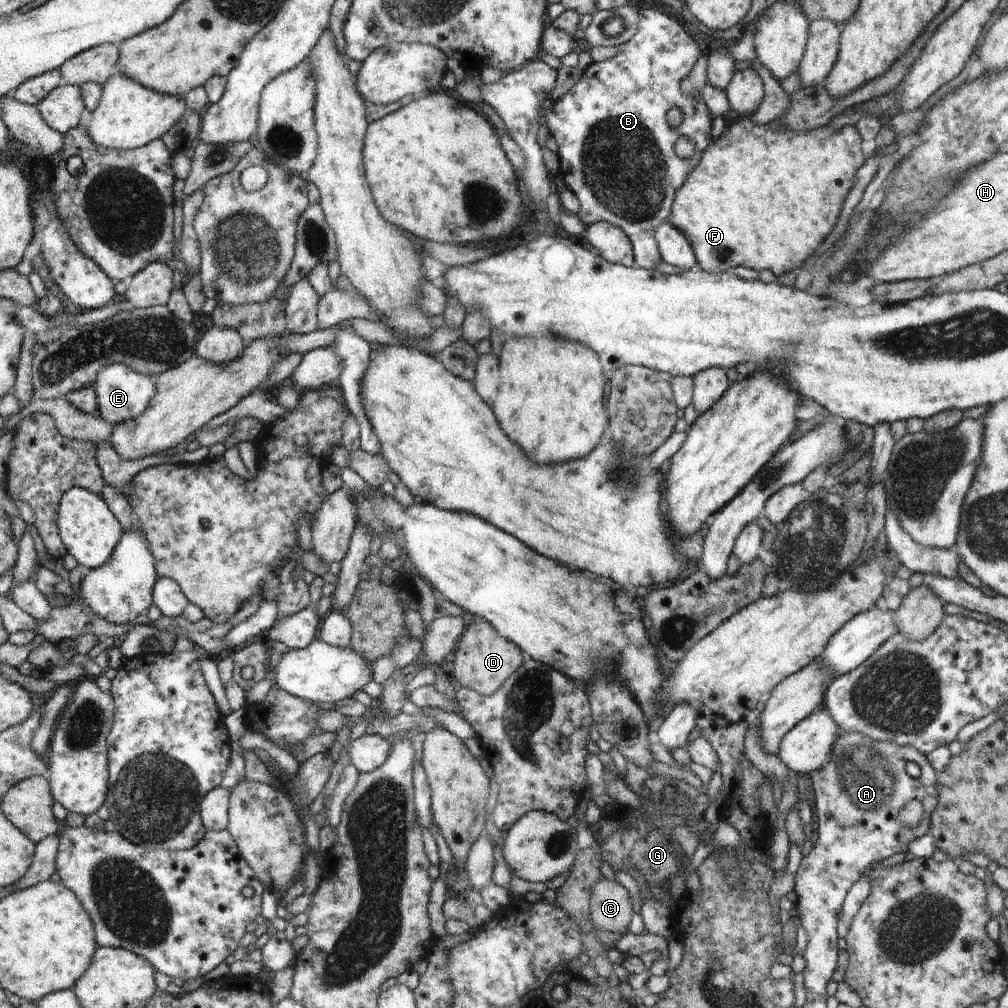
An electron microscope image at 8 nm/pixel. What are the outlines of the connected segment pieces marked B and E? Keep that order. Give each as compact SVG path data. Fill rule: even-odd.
M644 8L640 10L640 15L638 16L638 32L636 32L630 40L618 47L618 54L616 54L613 59L603 62L592 62L592 64L583 71L582 78L580 78L579 82L572 86L572 88L563 94L556 102L553 102L551 109L547 111L545 116L550 134L554 137L559 146L560 184L562 187L572 191L580 202L580 210L577 214L578 219L584 223L586 228L600 221L608 222L608 224L620 228L625 236L628 236L632 244L635 267L651 270L656 268L662 261L656 246L656 240L654 240L654 232L660 224L668 221L676 190L682 188L686 176L699 165L702 152L711 144L711 140L713 139L711 132L713 126L712 112L708 111L708 108L704 105L704 100L701 96L682 94L682 90L680 90L682 80L690 76L690 72L692 72L696 60L702 56L702 52L700 46L686 33L686 30L684 30L674 18L670 18L666 16L666 14L658 12L658 10L653 10L652 8ZM671 108L679 108L682 110L682 124L676 126L676 128L672 128L672 126L668 124L668 120L666 120L666 114L668 114ZM682 136L684 136L684 138L690 138L690 140L696 144L696 152L694 152L690 158L680 158L680 156L676 154L676 140L682 138Z
M112 362L100 368L91 388L96 392L100 417L112 426L143 415L158 391L155 376L140 374L135 369L128 368L128 364L120 364L120 362Z

